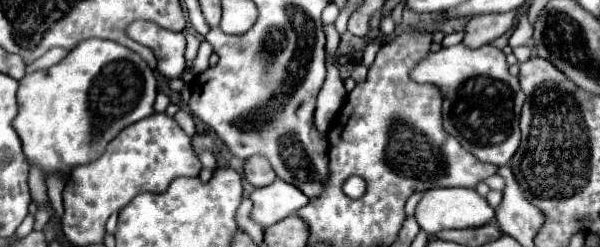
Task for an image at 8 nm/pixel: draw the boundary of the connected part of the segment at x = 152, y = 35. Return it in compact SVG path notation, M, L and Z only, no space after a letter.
M135 20L127 28L127 36L153 50L157 58L157 70L163 76L179 78L179 74L185 70L185 58L183 58L185 34L183 32L169 32L153 22Z

